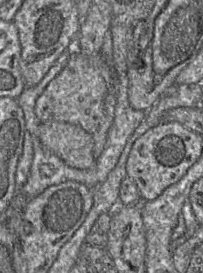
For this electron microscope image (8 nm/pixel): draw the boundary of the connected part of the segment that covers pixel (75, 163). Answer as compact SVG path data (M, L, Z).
M42 122L38 129L41 144L69 167L86 170L95 164L92 134L66 122Z

